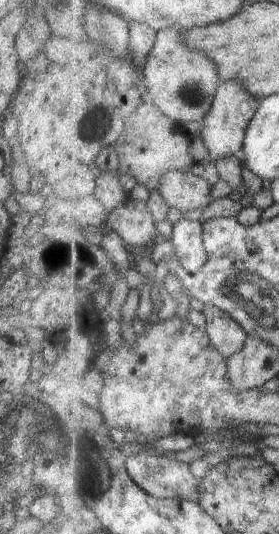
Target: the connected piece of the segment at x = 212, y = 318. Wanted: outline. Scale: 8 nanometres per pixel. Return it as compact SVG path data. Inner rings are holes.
M214 303L204 305L202 312L206 316L207 331L215 345L228 358L240 353L249 337L245 326L218 305Z

